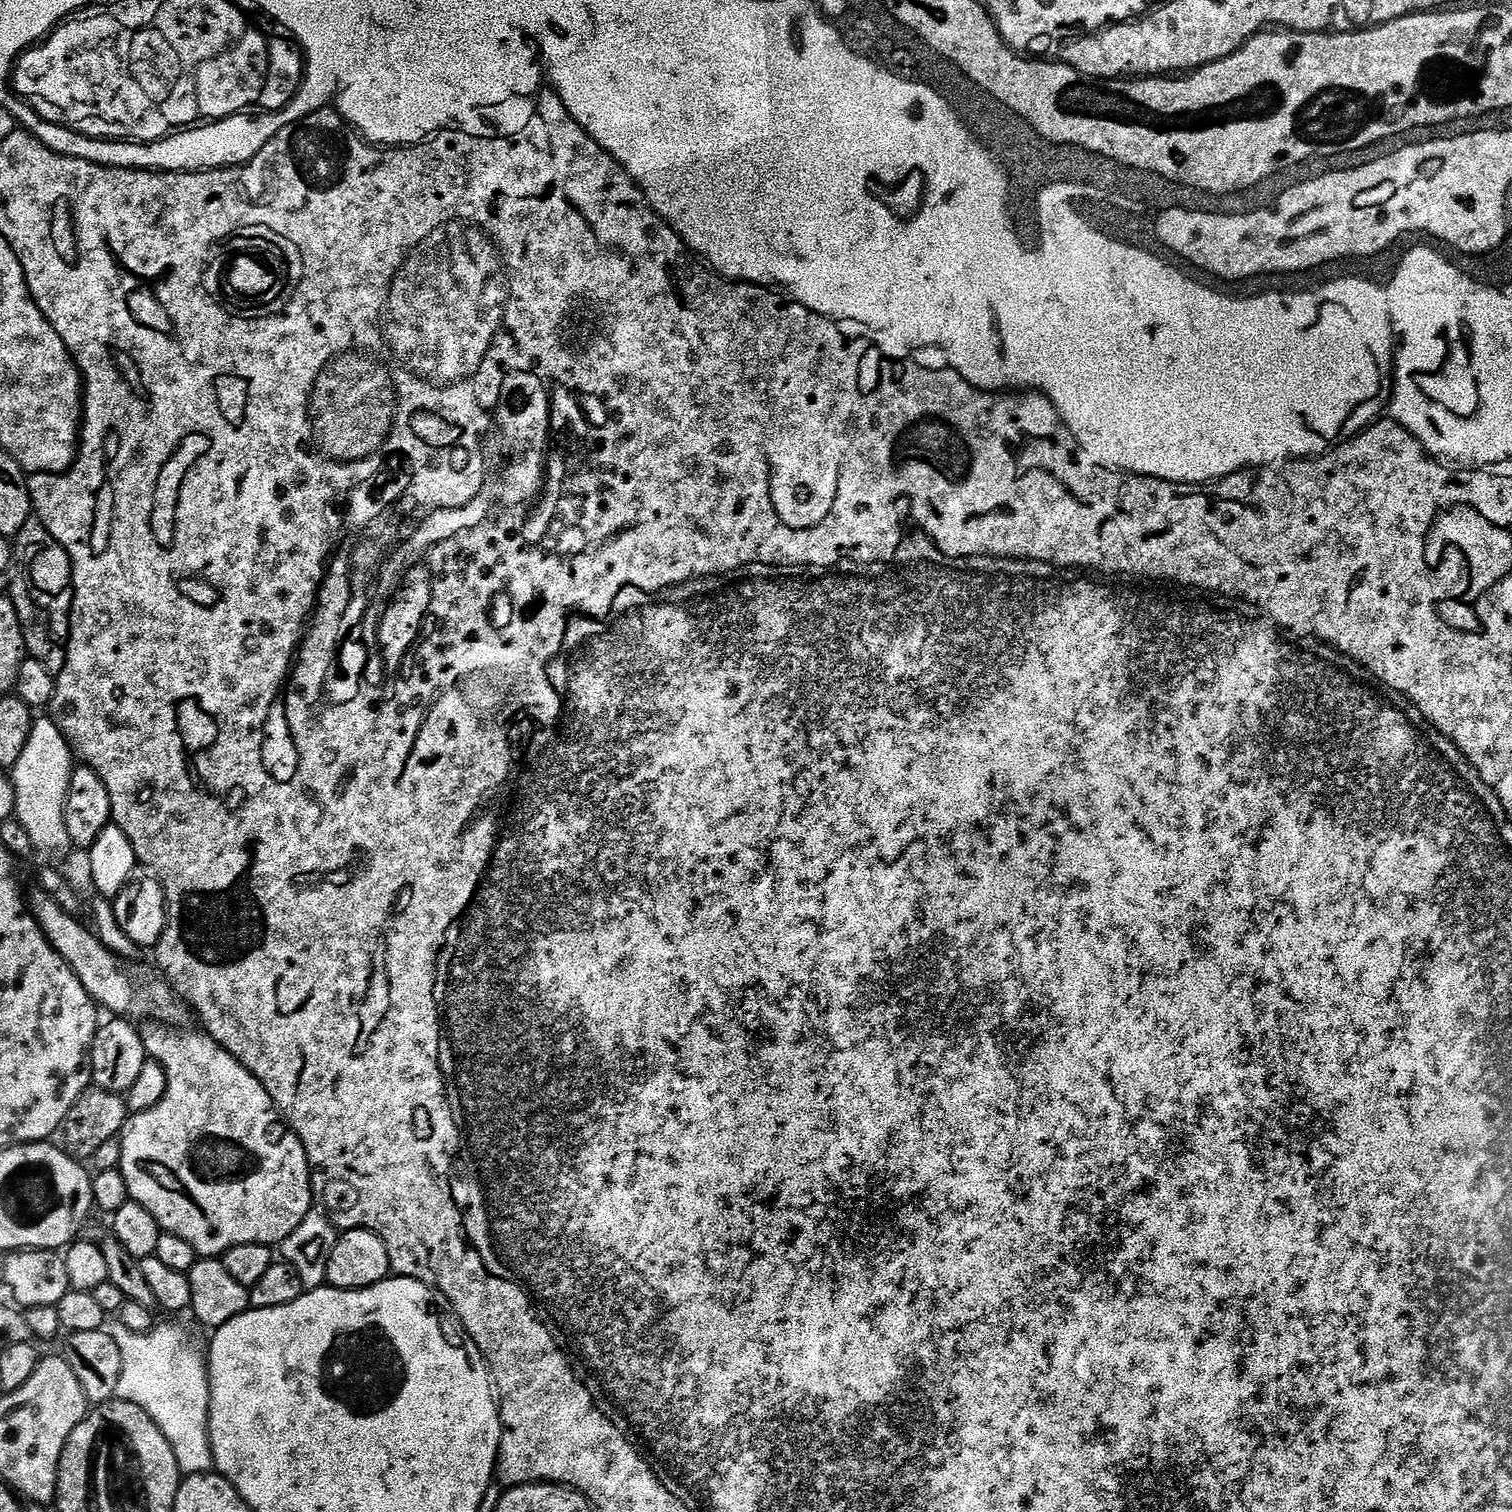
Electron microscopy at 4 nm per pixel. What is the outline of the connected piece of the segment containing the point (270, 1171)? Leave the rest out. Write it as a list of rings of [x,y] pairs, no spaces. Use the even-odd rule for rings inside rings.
[[[148,1022],[143,1025],[142,1035],[144,1045],[149,1057],[157,1060],[166,1070],[166,1094],[162,1094],[162,1102],[150,1110],[142,1110],[129,1115],[124,1131],[119,1137],[122,1142],[122,1158],[120,1159],[120,1173],[126,1178],[129,1197],[135,1203],[146,1206],[150,1214],[158,1222],[161,1232],[178,1234],[178,1238],[190,1242],[194,1246],[197,1257],[220,1258],[226,1250],[234,1246],[242,1246],[246,1242],[258,1242],[259,1244],[271,1244],[280,1246],[284,1240],[294,1234],[298,1226],[301,1226],[303,1219],[314,1208],[314,1193],[312,1191],[312,1167],[308,1165],[308,1155],[302,1146],[302,1142],[296,1137],[296,1133],[288,1127],[285,1119],[280,1114],[276,1103],[270,1098],[266,1086],[253,1072],[246,1070],[234,1054],[230,1054],[214,1037],[205,1034],[203,1031],[184,1032],[183,1027],[169,1026],[159,1022]]]

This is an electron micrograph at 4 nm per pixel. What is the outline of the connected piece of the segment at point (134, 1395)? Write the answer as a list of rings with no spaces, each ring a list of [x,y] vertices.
[[[116,1322],[111,1325],[110,1331],[114,1342],[118,1342],[122,1350],[122,1374],[116,1387],[116,1396],[126,1402],[134,1402],[134,1406],[142,1406],[142,1410],[146,1410],[150,1418],[154,1418],[158,1430],[166,1434],[184,1476],[197,1476],[203,1472],[213,1471],[211,1430],[208,1428],[208,1362],[202,1348],[192,1341],[192,1336],[186,1329],[179,1328],[176,1324],[160,1322],[146,1334],[134,1334],[134,1330],[126,1330],[126,1326]]]

